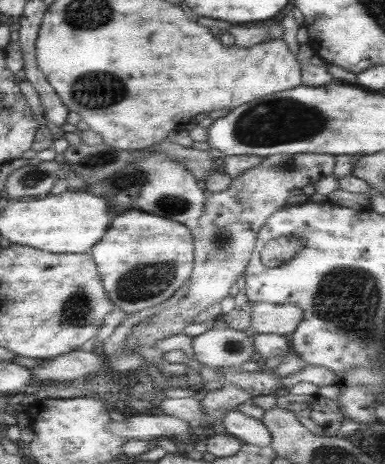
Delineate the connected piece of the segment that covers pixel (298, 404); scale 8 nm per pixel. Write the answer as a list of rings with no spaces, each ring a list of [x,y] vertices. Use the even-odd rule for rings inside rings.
[[[286,393],[277,396],[276,407],[289,410],[317,437],[336,436],[345,416],[340,403],[318,393],[312,395],[294,395]]]

